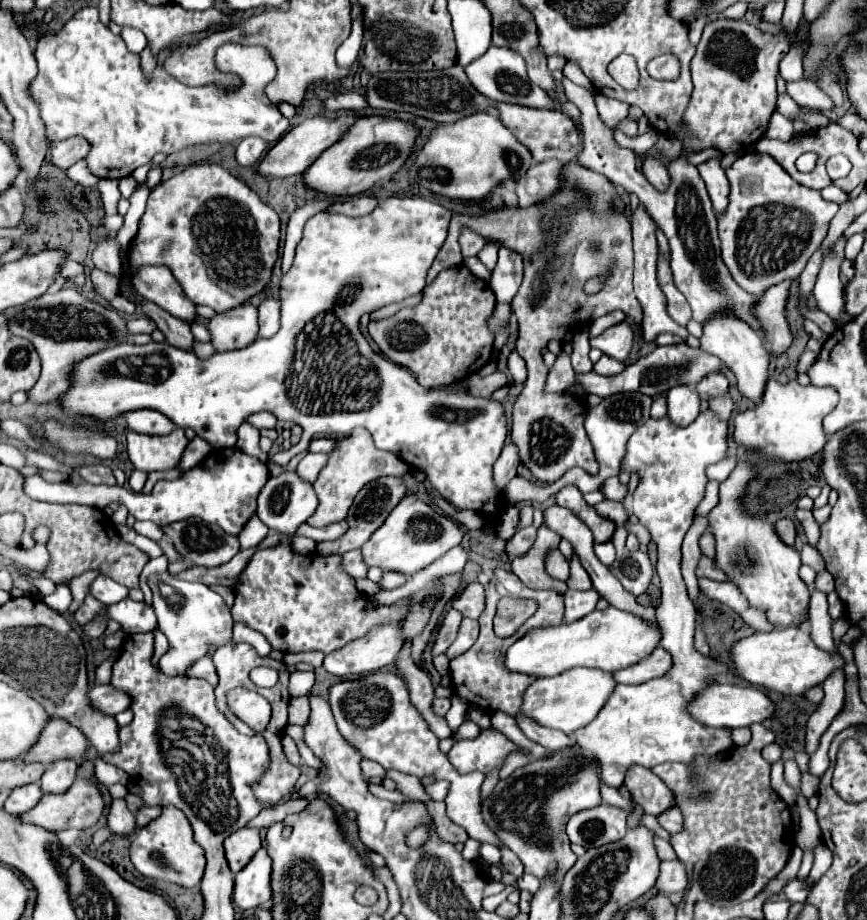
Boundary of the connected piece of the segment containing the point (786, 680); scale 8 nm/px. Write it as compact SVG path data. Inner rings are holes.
M807 625L773 629L769 633L755 633L745 637L735 643L731 657L735 673L741 679L783 695L801 695L815 685L823 685L833 671L845 667L845 659L839 651L823 651L813 643Z

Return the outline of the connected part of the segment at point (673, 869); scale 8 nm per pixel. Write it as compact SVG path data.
M679 859L673 861L663 861L663 873L657 879L655 889L659 893L675 893L675 891L683 891L687 887L687 869Z

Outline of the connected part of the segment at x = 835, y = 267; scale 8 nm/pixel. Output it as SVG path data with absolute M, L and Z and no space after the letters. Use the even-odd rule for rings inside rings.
M839 237L833 245L835 255L823 257L823 267L817 277L813 295L817 299L817 307L827 313L833 323L839 327L841 317L845 313L845 297L843 297L843 285L839 281L839 265L845 259L843 249L845 249L845 237Z

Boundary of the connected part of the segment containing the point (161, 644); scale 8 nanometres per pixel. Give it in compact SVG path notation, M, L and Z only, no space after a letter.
M155 629L155 631L153 631L153 635L155 638L155 642L152 663L154 667L159 671L158 661L161 657L161 653L165 653L165 651L169 649L169 641L167 641L167 637L165 637L165 635L163 635L163 633L159 631L159 629Z

